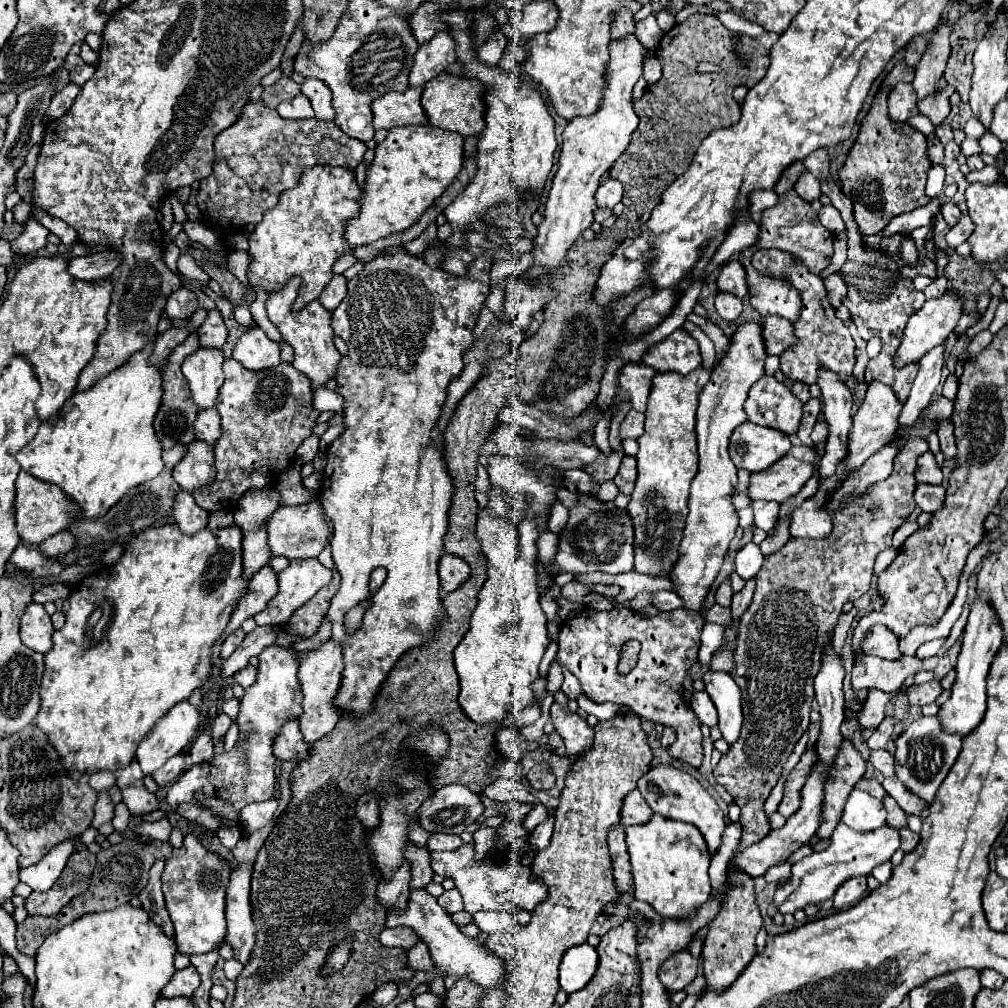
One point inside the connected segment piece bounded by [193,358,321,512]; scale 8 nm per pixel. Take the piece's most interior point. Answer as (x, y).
(265, 415)

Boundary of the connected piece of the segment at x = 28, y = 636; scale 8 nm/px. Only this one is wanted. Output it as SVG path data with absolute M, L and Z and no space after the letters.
M37 602L29 604L21 620L21 638L35 652L49 652L53 648L53 624L45 608Z

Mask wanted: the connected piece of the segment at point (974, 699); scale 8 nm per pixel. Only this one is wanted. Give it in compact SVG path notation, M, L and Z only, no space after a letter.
M975 600L971 612L969 612L969 620L965 626L965 634L963 634L963 646L961 646L961 654L959 654L959 662L957 662L957 680L951 688L951 698L939 708L939 722L943 732L947 734L957 734L961 738L965 738L969 732L973 732L987 710L987 690L985 690L985 680L989 674L989 666L993 662L993 656L999 652L1001 648L1001 626L999 620L993 612L993 608L989 608L989 604Z

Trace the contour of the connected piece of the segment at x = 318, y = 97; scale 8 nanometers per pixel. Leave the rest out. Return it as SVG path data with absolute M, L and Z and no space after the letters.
M305 78L301 84L301 92L311 100L315 116L319 120L333 120L333 106L331 106L331 90L323 80Z

